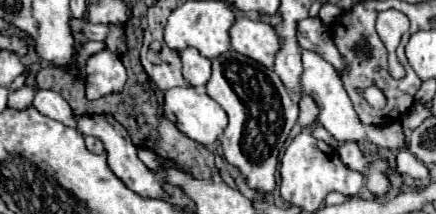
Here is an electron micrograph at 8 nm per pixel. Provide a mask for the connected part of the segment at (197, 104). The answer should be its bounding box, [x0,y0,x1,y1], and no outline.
[164,87,228,145]

